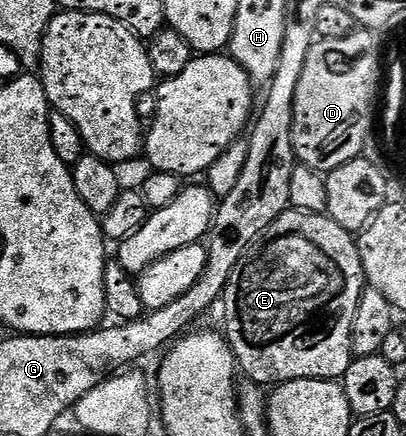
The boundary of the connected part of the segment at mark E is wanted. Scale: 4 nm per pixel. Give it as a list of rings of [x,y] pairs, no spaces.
[[[289,207],[281,217],[274,219],[274,223],[270,223],[270,227],[266,227],[266,231],[262,231],[258,235],[258,239],[254,239],[254,243],[250,243],[250,247],[242,255],[242,259],[238,259],[238,267],[234,267],[234,271],[230,271],[230,279],[224,288],[222,298],[224,328],[222,328],[222,333],[232,349],[239,372],[245,373],[252,380],[249,382],[260,387],[265,387],[264,385],[275,387],[286,381],[335,381],[343,378],[345,371],[354,359],[352,355],[354,311],[358,311],[358,299],[364,288],[366,288],[366,278],[357,238],[353,234],[347,233],[342,227],[338,227],[338,223],[334,223],[334,219],[330,216],[323,213],[307,213],[301,209]]]

